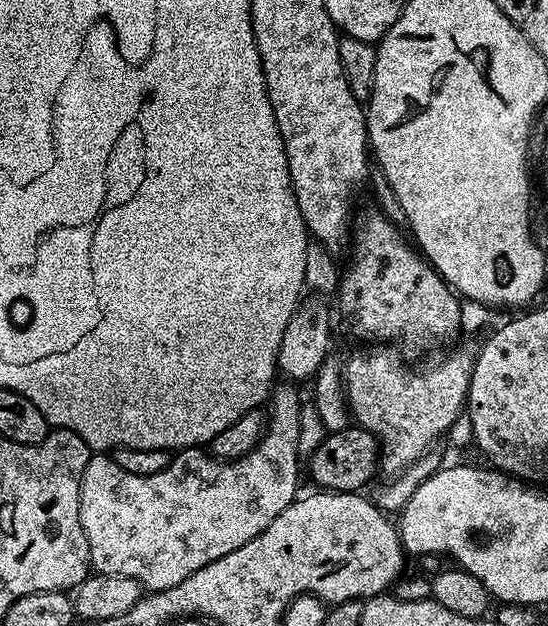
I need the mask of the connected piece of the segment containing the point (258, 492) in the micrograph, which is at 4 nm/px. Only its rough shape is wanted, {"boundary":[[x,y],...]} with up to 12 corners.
{"boundary":[[302,401],[256,447],[82,473],[91,566],[149,592],[254,541],[298,498]]}

